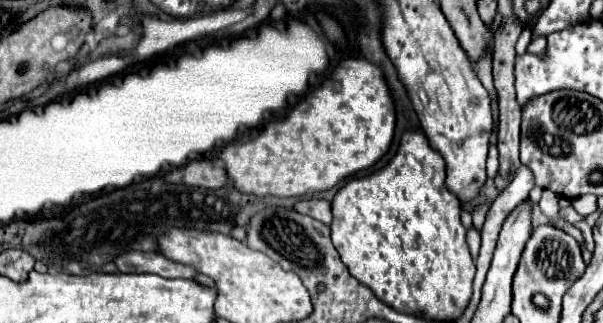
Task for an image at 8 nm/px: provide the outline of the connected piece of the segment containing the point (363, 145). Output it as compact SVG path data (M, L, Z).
M348 57L342 65L334 67L328 79L306 95L282 121L268 123L260 135L254 139L254 147L226 147L220 157L226 163L226 173L234 181L234 187L242 193L252 195L272 195L272 197L300 197L306 193L328 191L342 179L372 167L386 151L394 139L396 127L396 105L384 71L366 59Z

